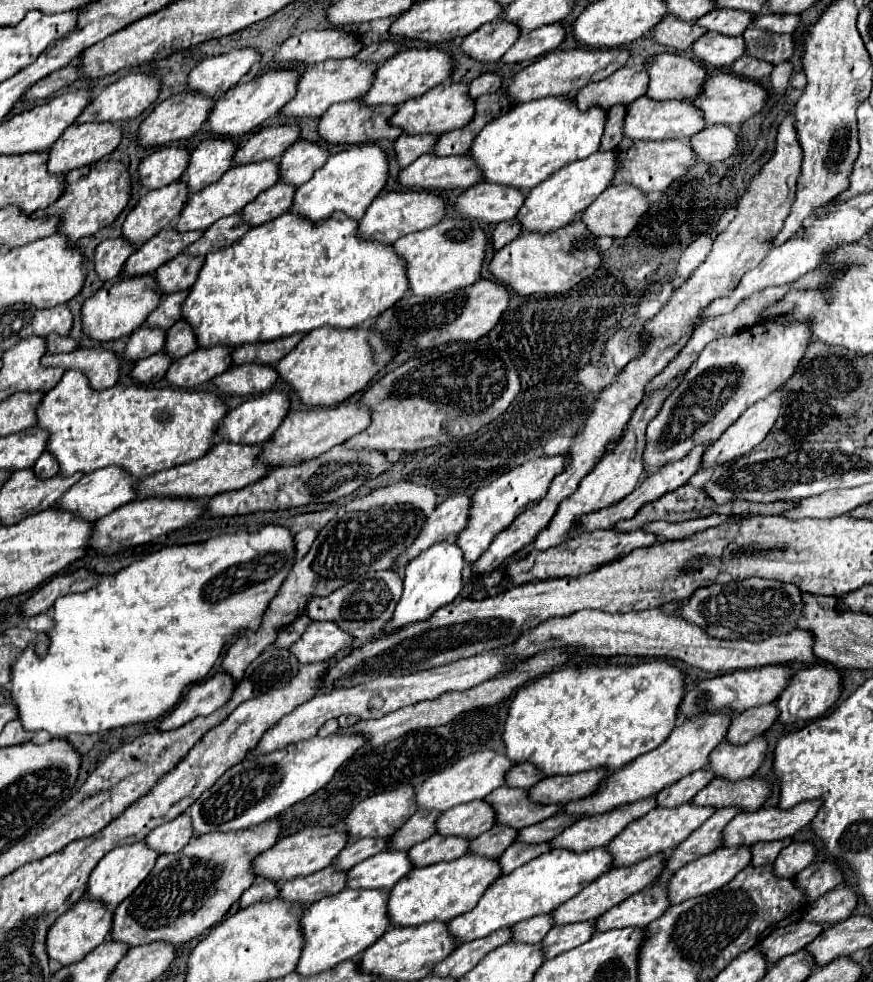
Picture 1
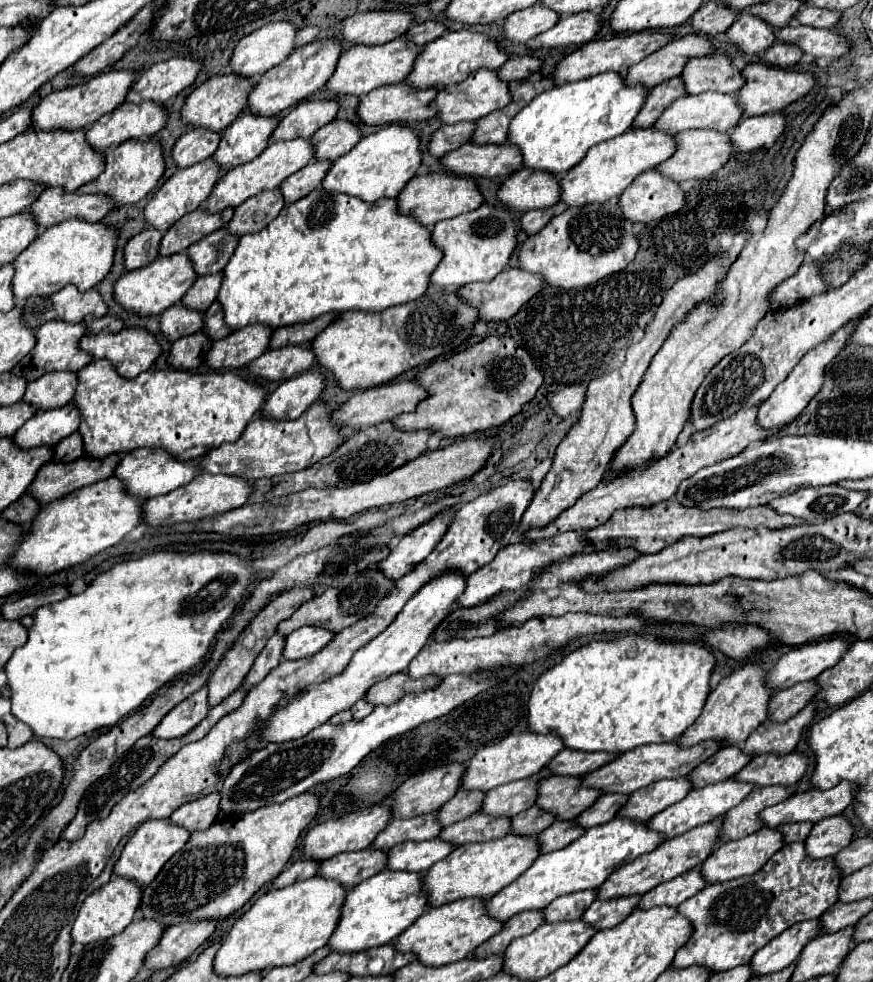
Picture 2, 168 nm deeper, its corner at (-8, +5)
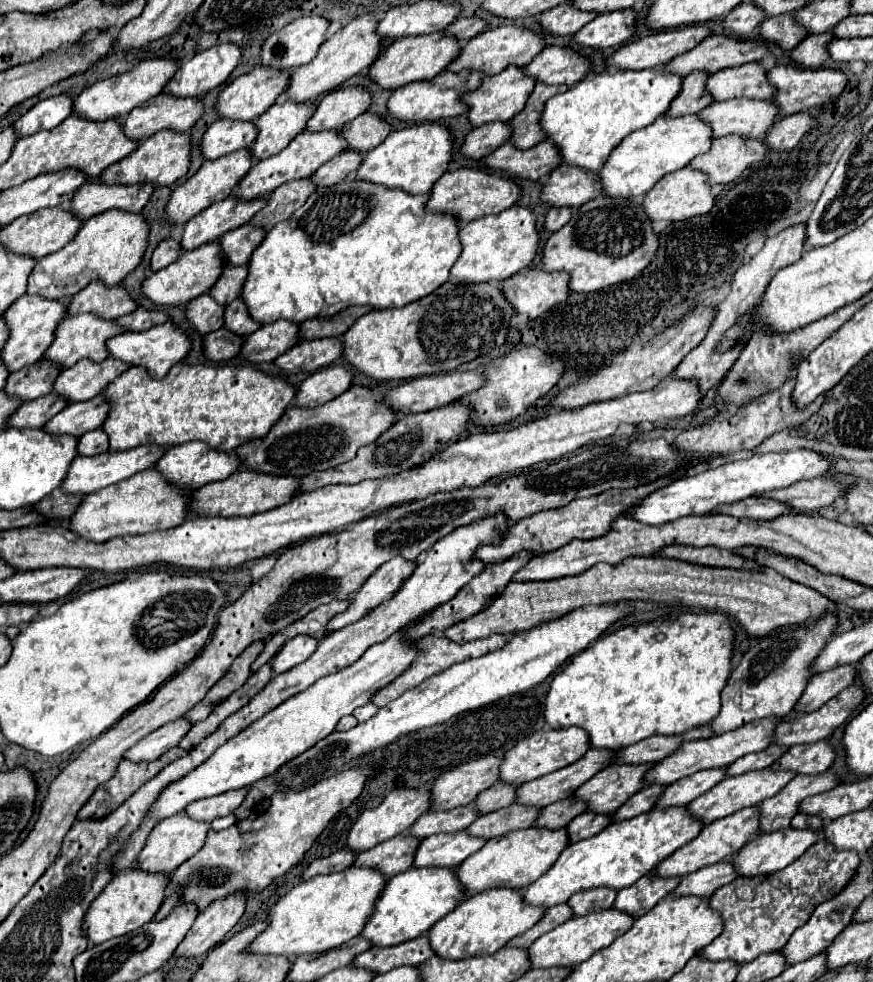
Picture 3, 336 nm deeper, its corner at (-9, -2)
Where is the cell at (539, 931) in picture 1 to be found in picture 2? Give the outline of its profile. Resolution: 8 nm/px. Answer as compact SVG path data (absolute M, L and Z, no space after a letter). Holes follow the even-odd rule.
M574 892L574 896L562 896L560 900L554 900L554 904L548 904L542 910L544 920L548 924L580 920L582 912L594 902L594 898L596 898L596 892Z

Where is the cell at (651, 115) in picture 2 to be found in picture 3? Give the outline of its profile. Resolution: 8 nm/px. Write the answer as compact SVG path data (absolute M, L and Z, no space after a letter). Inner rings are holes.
M693 71L683 79L683 91L665 115L689 115L709 107L715 99L707 93L707 71Z

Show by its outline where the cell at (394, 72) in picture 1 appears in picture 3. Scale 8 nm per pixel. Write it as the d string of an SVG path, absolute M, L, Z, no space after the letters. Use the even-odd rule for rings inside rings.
M503 25L503 27L495 27L485 31L483 35L477 35L475 39L471 39L465 47L463 53L447 67L451 71L461 71L461 69L477 69L483 71L485 75L497 75L503 69L507 69L507 65L517 65L517 67L525 67L527 63L531 63L535 59L535 55L539 55L545 49L545 37L535 33L529 27L523 25Z

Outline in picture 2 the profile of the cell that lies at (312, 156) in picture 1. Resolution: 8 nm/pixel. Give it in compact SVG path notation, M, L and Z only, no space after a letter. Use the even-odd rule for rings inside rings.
M334 120L310 138L312 150L314 150L314 160L328 160L334 162L342 154L346 154L356 142L360 140L360 132L354 124L344 122L344 120Z

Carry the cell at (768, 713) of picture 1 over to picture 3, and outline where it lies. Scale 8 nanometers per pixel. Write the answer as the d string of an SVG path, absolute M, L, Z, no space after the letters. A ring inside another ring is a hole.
M839 665L839 667L833 667L829 671L817 673L809 681L807 691L801 695L799 703L795 705L795 711L797 713L817 711L829 699L837 697L843 689L853 685L855 679L857 679L857 667L855 665Z

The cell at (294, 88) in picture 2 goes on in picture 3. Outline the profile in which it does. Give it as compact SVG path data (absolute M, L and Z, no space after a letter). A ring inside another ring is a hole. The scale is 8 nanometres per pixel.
M365 13L361 17L355 17L347 27L337 31L333 37L329 37L311 63L291 71L291 83L287 87L289 99L297 103L311 101L323 93L337 89L341 83L345 83L353 75L369 69L383 49L383 39L379 39L379 33L377 33L377 21L379 19L375 13Z

